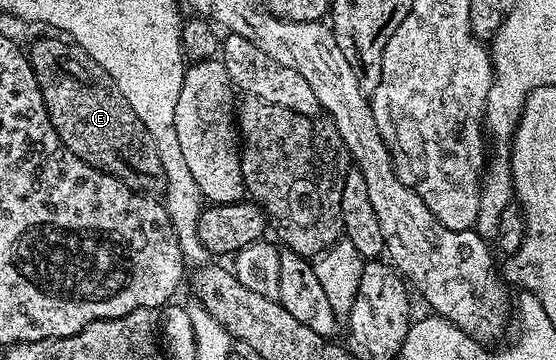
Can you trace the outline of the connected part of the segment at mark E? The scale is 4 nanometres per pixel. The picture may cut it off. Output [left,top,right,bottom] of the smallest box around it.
[27,38,162,194]

